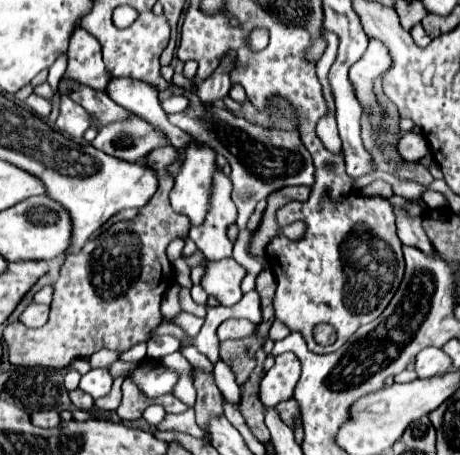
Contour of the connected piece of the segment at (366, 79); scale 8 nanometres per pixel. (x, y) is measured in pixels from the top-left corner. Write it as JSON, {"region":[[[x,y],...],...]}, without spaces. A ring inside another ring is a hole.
{"region":[[[369,39],[365,55],[349,69],[349,79],[353,83],[355,95],[359,103],[365,107],[373,129],[383,129],[383,121],[387,119],[387,109],[379,103],[373,91],[373,81],[381,77],[389,67],[391,57],[387,53],[387,47],[377,39]]]}

